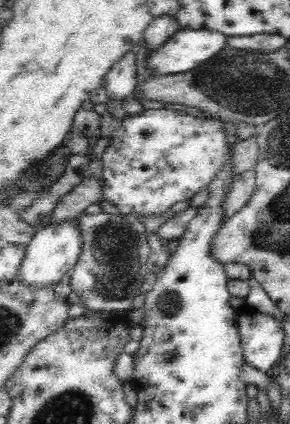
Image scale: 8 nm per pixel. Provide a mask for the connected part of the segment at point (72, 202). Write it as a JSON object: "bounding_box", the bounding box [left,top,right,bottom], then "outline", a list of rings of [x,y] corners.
{"bounding_box":[49,177,103,225],"outline":[[[87,177],[72,191],[64,194],[56,205],[49,225],[60,225],[65,222],[77,222],[77,219],[92,204],[103,201],[103,191],[100,182],[93,177]]]}

